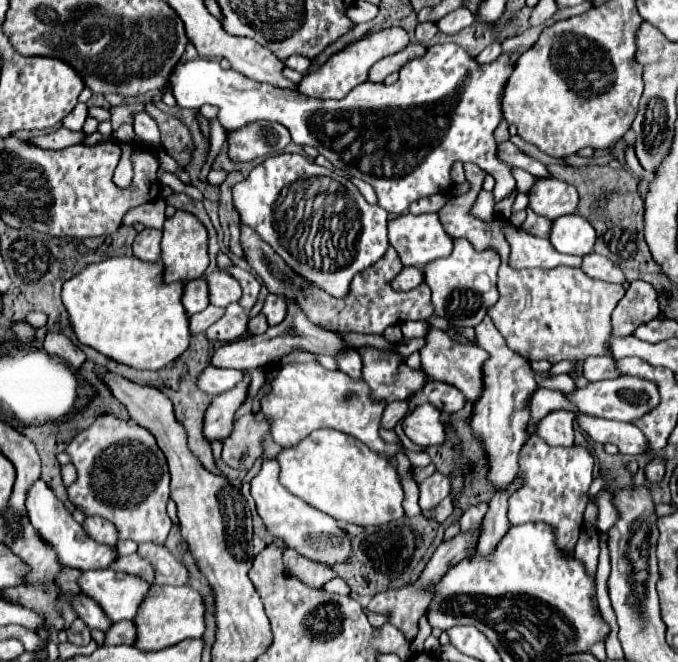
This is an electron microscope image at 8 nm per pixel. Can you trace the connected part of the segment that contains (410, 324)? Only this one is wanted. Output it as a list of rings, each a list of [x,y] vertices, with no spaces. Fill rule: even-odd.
[[[406,321],[401,324],[403,337],[406,339],[424,338],[428,333],[428,323],[423,321]]]

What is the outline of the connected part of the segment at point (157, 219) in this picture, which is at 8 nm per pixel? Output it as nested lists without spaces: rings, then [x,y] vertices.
[[[164,198],[152,200],[152,202],[142,204],[142,206],[136,206],[136,208],[132,208],[132,210],[126,212],[124,224],[126,224],[126,226],[132,226],[132,224],[140,222],[140,224],[144,224],[144,226],[148,226],[148,228],[158,228],[158,230],[162,230],[162,224],[164,224],[164,220],[166,220],[164,208],[166,208]]]

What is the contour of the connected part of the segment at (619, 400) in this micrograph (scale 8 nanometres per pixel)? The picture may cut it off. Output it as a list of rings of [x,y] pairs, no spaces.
[[[620,376],[614,380],[602,380],[602,382],[590,382],[586,388],[576,388],[576,392],[566,394],[566,398],[578,408],[578,412],[586,412],[588,416],[608,418],[608,420],[622,420],[632,422],[652,408],[658,406],[658,388],[654,382],[636,378],[636,376]]]

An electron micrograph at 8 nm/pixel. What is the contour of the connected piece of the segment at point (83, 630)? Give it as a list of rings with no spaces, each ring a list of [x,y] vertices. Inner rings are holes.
[[[76,618],[72,622],[72,626],[66,630],[66,634],[68,634],[68,642],[76,644],[76,646],[84,646],[84,644],[88,644],[92,640],[88,626],[80,618]]]

